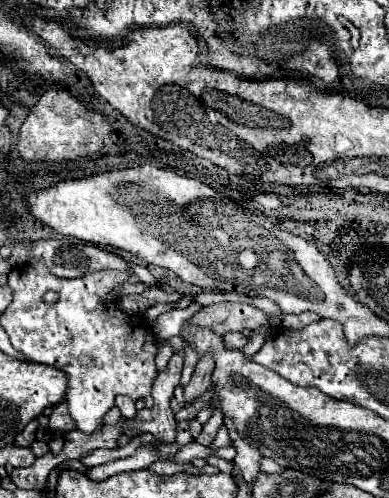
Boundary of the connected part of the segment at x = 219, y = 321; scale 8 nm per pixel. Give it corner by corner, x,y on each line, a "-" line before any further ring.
217,302
193,316
193,324
201,324
203,328
213,328
219,336
227,332
243,332
247,330
257,330
261,324
267,324
269,318
249,306
249,304
239,304
239,302

